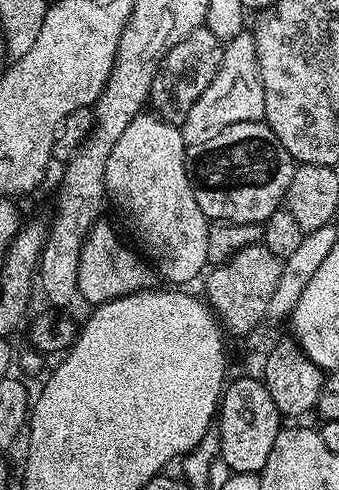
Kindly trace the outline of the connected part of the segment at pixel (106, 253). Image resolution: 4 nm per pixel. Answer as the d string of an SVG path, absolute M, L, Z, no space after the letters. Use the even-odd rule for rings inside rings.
M97 221L86 235L78 265L78 291L80 297L88 300L92 307L104 305L131 293L140 293L153 284L152 277L154 278L153 270L144 266L145 258L135 248L127 249L120 242L115 227L107 225L106 221Z

